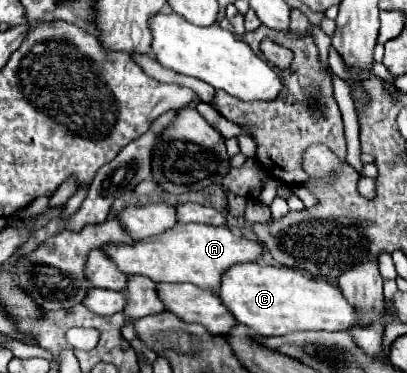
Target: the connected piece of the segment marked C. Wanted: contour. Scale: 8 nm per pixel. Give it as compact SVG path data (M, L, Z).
M258 262L234 264L222 274L216 294L236 322L246 324L256 336L280 336L298 330L334 332L352 328L354 324L368 324L368 320L358 318L338 286L320 278L308 278L284 266L264 266Z

